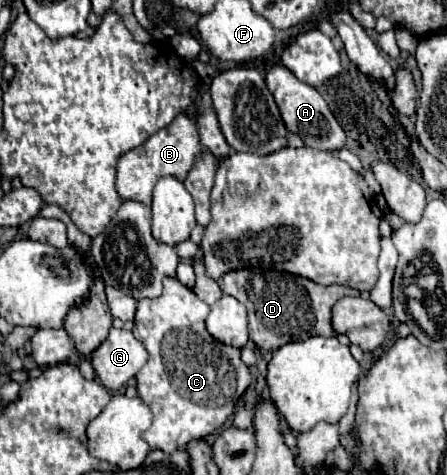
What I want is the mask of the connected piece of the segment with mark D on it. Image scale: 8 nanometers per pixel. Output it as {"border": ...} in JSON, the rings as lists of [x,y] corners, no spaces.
{"border":[[[235,270],[221,276],[219,286],[223,294],[235,296],[241,304],[247,306],[249,312],[249,338],[265,350],[277,350],[279,346],[299,340],[303,334],[307,336],[333,336],[331,328],[331,308],[343,296],[359,296],[359,290],[345,286],[321,286],[313,280],[293,276],[287,272],[251,272],[251,270]]]}

